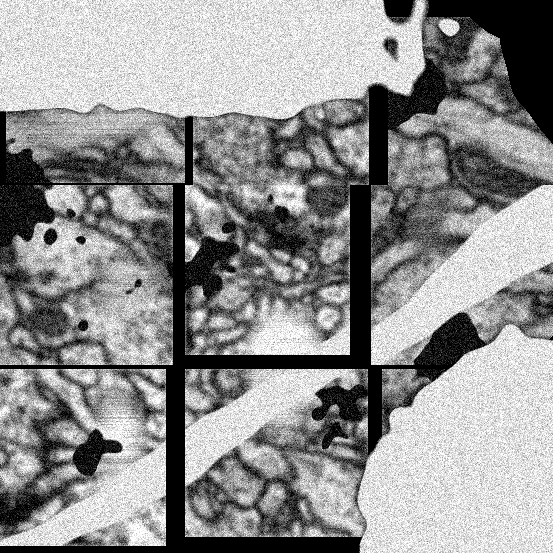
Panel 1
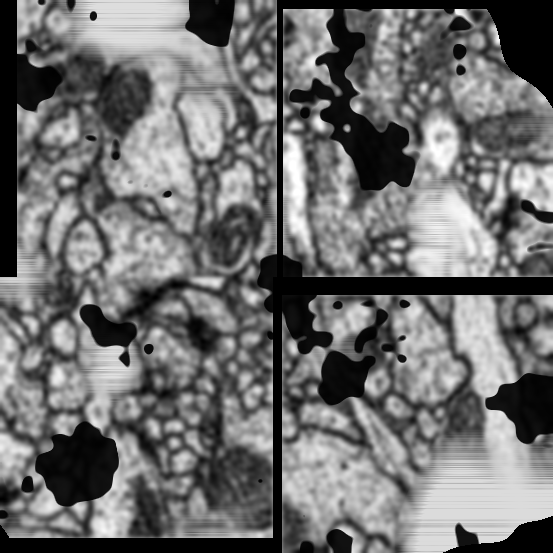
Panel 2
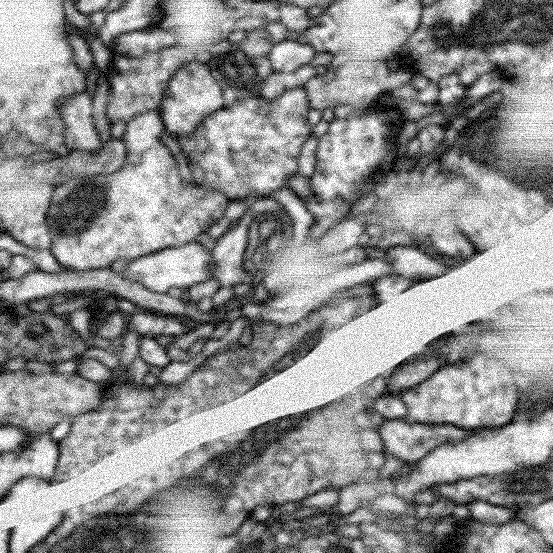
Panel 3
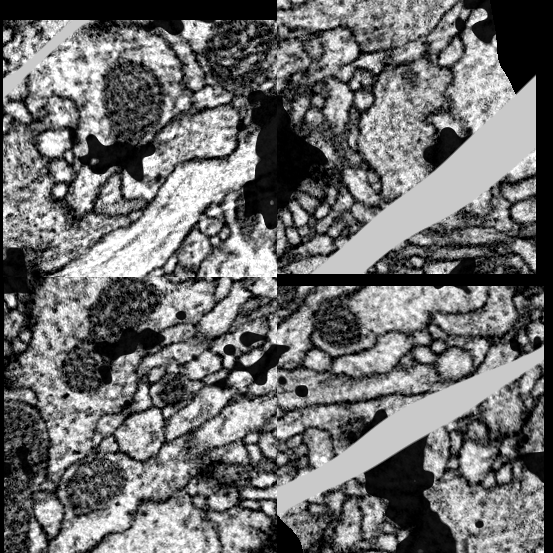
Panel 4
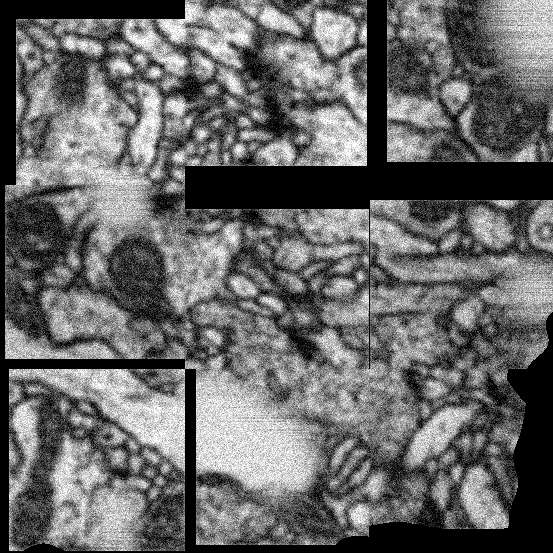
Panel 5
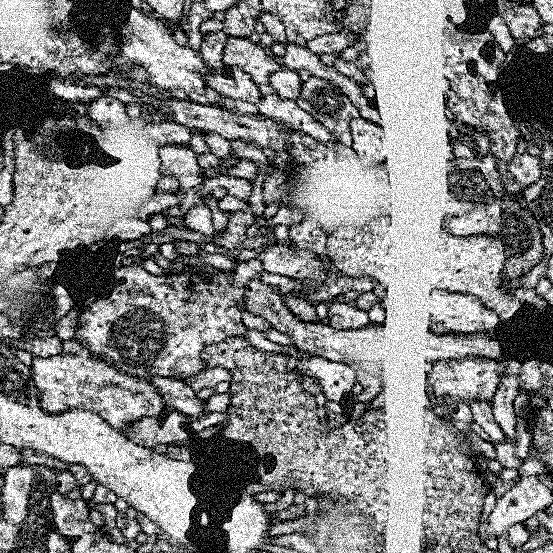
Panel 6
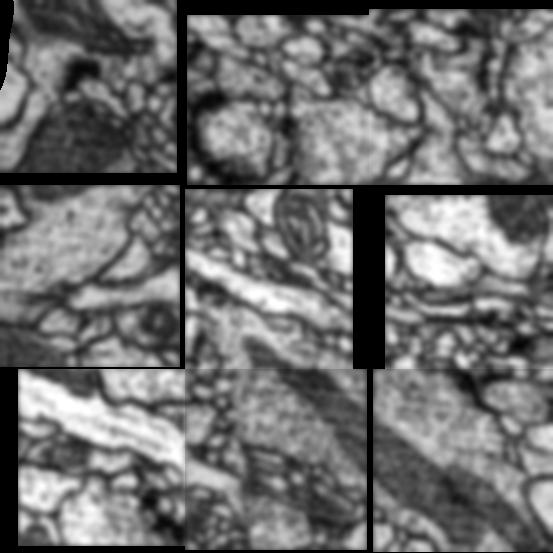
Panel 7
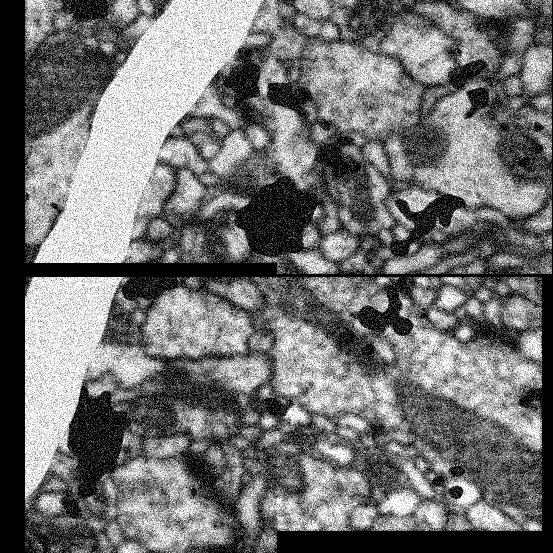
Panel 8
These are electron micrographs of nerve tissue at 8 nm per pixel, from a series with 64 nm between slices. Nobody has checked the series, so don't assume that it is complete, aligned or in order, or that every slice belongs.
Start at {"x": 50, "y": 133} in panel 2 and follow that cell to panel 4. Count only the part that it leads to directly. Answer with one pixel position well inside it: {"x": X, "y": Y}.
{"x": 48, "y": 511}

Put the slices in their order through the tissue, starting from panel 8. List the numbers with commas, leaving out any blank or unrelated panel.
8, 3, 7, 2, 1, 6, 5, 4

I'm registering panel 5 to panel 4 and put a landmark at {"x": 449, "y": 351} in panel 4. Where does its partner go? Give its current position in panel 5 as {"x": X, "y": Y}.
{"x": 346, "y": 281}

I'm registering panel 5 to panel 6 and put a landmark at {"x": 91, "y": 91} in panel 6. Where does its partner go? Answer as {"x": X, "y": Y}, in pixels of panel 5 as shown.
{"x": 104, "y": 48}

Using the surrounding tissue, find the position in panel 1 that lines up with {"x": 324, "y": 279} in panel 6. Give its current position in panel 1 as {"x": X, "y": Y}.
{"x": 150, "y": 236}

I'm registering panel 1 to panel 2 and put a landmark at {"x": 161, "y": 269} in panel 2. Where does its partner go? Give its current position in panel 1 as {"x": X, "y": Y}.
{"x": 153, "y": 323}

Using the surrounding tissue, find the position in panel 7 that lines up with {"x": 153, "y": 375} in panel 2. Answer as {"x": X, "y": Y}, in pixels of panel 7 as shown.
{"x": 226, "y": 104}

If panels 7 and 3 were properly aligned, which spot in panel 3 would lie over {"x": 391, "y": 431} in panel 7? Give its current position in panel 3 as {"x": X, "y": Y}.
{"x": 193, "y": 468}

